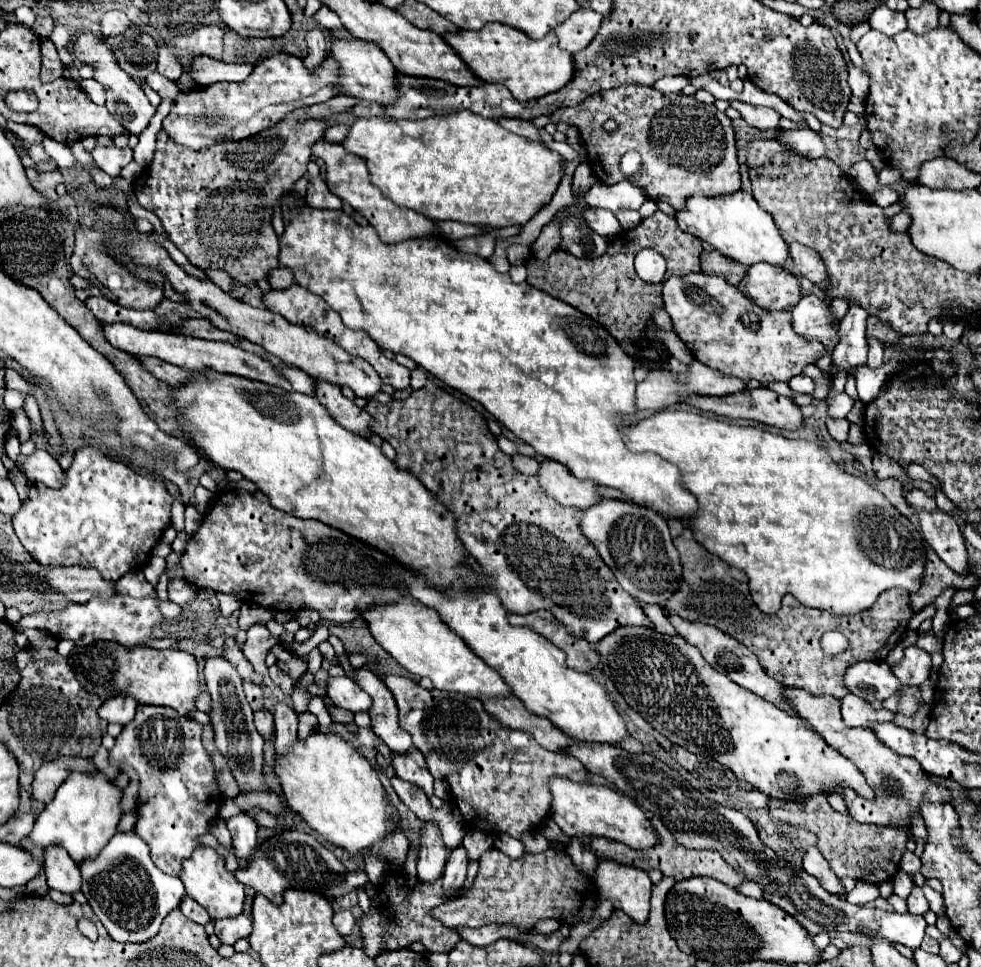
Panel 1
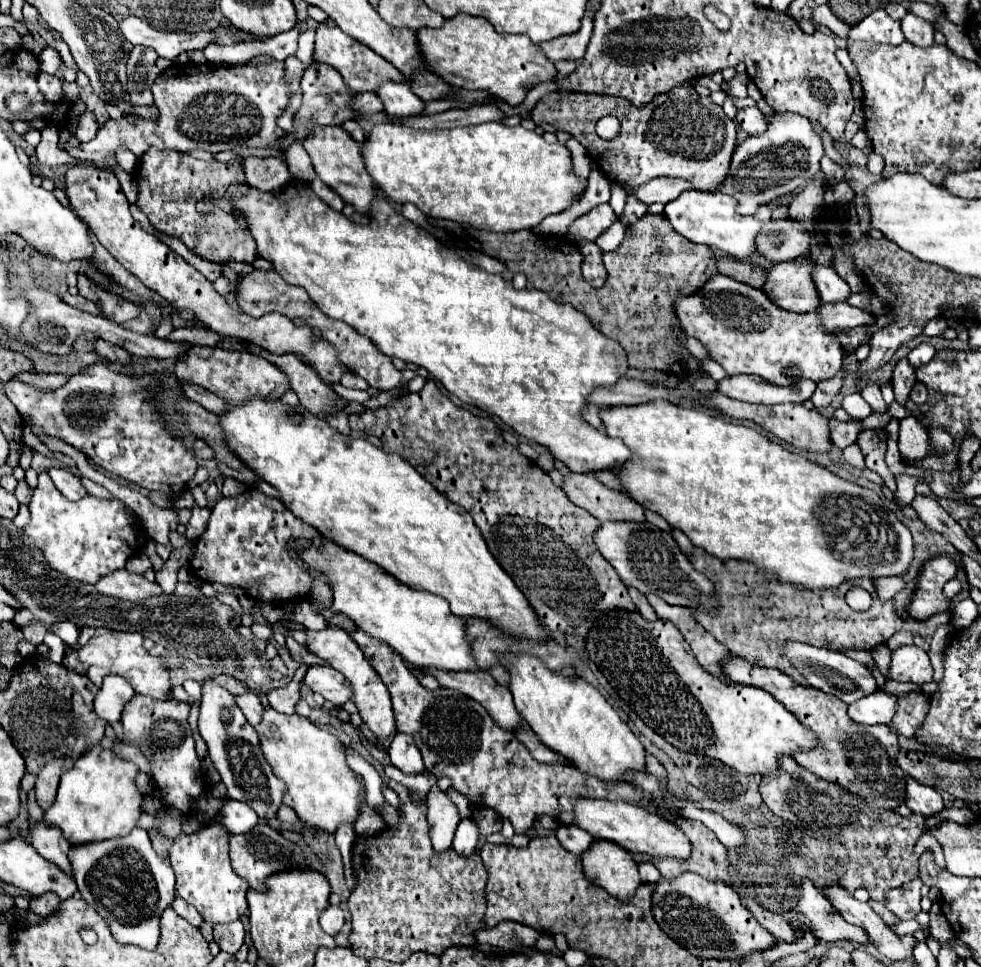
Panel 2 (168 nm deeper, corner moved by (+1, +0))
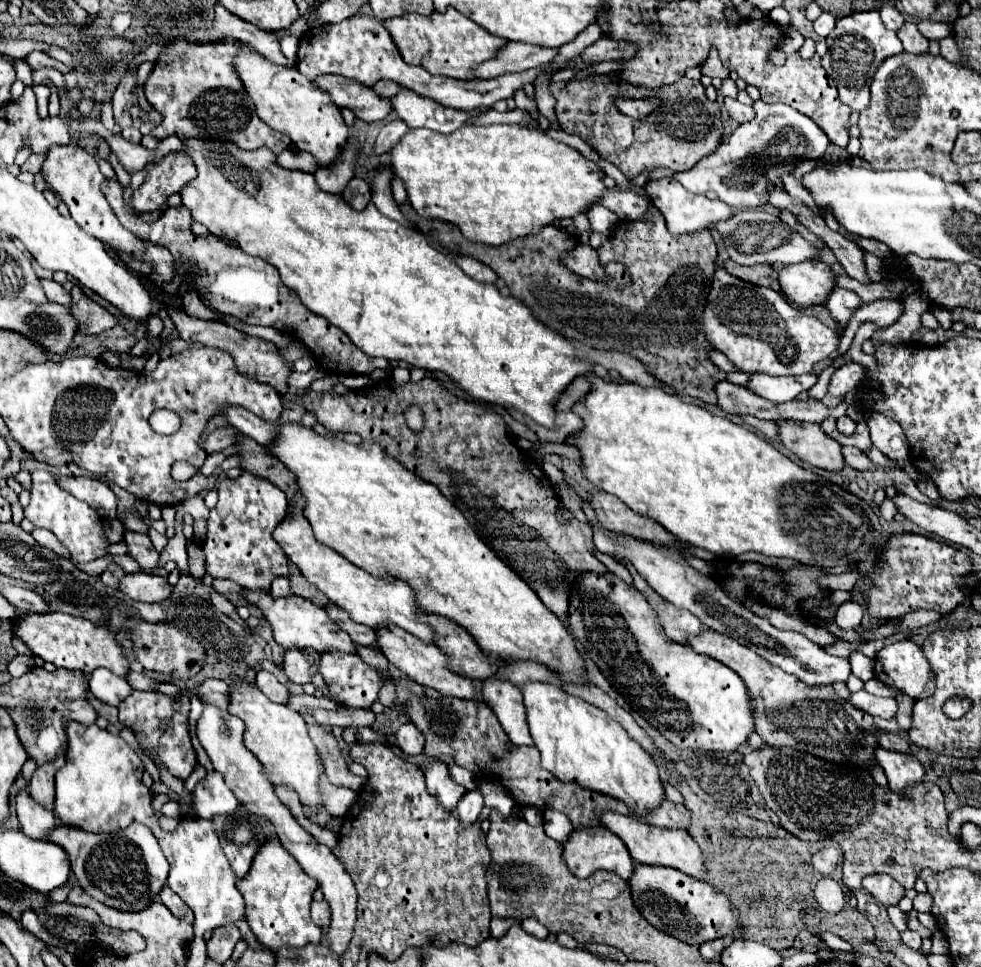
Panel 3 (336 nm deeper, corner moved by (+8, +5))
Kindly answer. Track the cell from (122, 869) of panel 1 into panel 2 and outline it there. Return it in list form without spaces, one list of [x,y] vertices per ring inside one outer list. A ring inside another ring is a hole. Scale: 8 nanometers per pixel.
[[[135,827],[125,837],[73,845],[69,849],[69,861],[79,893],[111,925],[113,937],[147,951],[155,949],[159,917],[175,899],[175,873],[171,863],[155,853],[147,831]]]

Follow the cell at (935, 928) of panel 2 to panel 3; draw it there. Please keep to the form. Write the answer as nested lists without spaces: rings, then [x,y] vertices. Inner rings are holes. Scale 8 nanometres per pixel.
[[[928,892],[918,894],[918,896],[914,898],[914,910],[916,910],[916,912],[926,912],[926,914],[930,914],[930,910],[932,910],[932,896],[930,896]]]

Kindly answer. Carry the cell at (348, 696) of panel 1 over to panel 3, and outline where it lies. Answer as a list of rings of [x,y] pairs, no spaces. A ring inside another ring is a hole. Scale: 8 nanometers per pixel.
[[[286,650],[284,656],[284,674],[288,676],[288,680],[292,680],[294,684],[310,684],[310,660],[308,660],[308,652],[300,652],[300,650]]]

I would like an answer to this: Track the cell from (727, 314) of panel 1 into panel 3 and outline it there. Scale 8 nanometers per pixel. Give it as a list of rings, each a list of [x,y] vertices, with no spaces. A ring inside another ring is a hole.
[[[716,268],[714,272],[708,300],[702,312],[702,326],[704,326],[704,336],[708,344],[716,348],[718,352],[726,354],[728,360],[736,366],[736,370],[746,372],[746,374],[754,374],[754,372],[766,372],[770,376],[816,374],[814,366],[822,360],[828,360],[830,354],[840,344],[840,336],[836,336],[832,328],[828,328],[814,316],[802,314],[784,296],[780,296],[780,292],[772,288],[764,288],[764,286],[752,286],[728,274],[724,268]]]

